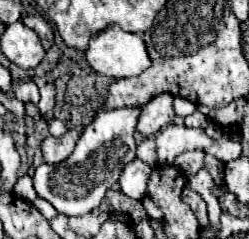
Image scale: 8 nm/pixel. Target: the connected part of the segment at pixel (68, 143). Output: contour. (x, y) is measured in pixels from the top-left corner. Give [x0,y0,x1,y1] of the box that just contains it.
[41,125,81,163]

